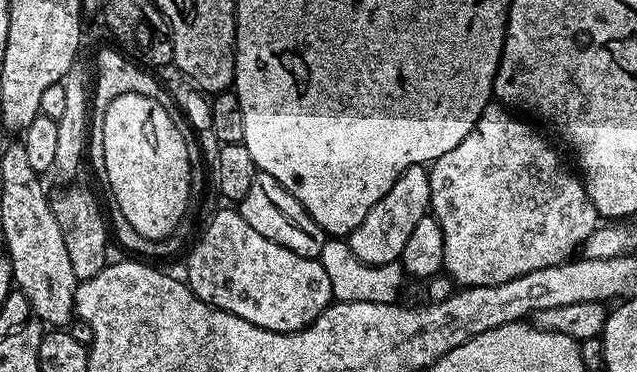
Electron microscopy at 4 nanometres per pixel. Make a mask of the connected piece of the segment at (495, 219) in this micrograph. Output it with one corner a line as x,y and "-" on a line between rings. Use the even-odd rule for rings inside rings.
491,103
487,105
482,118
464,135
464,139
452,151
447,151
445,155
440,155
429,166
430,174
430,213
440,223
440,231
444,231
444,263
442,264
445,276
451,282
465,287
492,287
496,283
508,283
520,275
528,275
528,271
536,271
540,267
552,267
561,261
573,258
582,248
582,244
590,235
595,233
600,227
600,218
592,199
588,199
586,188
582,185
582,178
577,172
569,173
564,162
558,158
558,153
529,125
526,121
521,121
507,106
501,103

